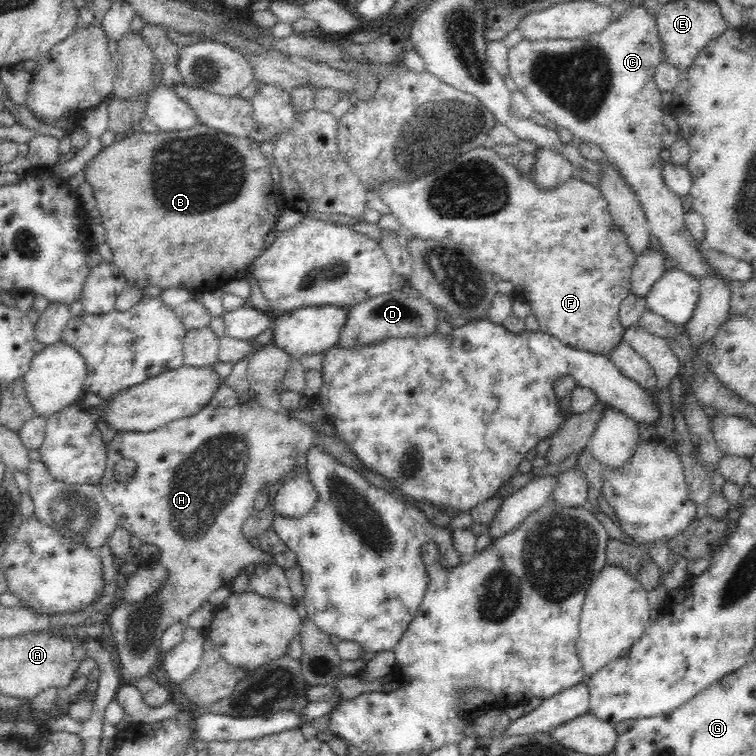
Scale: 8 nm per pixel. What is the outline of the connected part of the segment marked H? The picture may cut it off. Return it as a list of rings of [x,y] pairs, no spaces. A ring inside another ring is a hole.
[[[274,341],[270,344],[262,345],[256,347],[256,349],[250,354],[247,368],[247,377],[250,383],[250,388],[254,392],[258,393],[258,397],[247,404],[240,404],[236,408],[224,408],[224,407],[212,407],[207,405],[186,418],[179,418],[178,420],[169,422],[156,430],[138,432],[138,431],[126,431],[121,433],[116,433],[115,437],[111,442],[107,444],[107,465],[101,480],[101,489],[103,490],[104,496],[110,506],[115,512],[118,526],[126,529],[133,540],[136,543],[146,543],[154,544],[160,548],[160,555],[156,560],[158,563],[162,563],[168,573],[170,573],[170,578],[168,582],[158,590],[158,592],[152,592],[148,599],[143,599],[136,602],[130,602],[130,604],[125,603],[121,605],[120,603],[114,604],[110,609],[108,616],[108,623],[112,626],[112,635],[114,635],[114,640],[116,641],[116,650],[118,654],[119,662],[119,677],[121,680],[121,685],[132,685],[134,680],[142,680],[142,678],[150,677],[154,672],[160,669],[162,651],[160,651],[160,636],[163,636],[164,630],[172,626],[172,624],[185,622],[190,614],[194,613],[202,603],[207,602],[210,594],[218,588],[228,587],[230,583],[236,576],[244,569],[248,564],[256,565],[273,565],[278,561],[278,558],[273,556],[270,552],[264,552],[259,549],[259,547],[252,547],[249,540],[241,533],[242,523],[255,511],[254,501],[258,491],[263,487],[269,487],[271,484],[277,483],[280,478],[286,476],[289,478],[288,472],[298,463],[297,458],[301,455],[306,454],[309,448],[317,440],[314,431],[304,423],[296,419],[296,417],[287,416],[287,410],[284,409],[279,401],[279,391],[282,389],[280,386],[290,362],[293,358],[280,347],[274,345]],[[122,459],[130,459],[136,461],[137,468],[134,478],[130,482],[118,482],[113,475],[113,468],[116,466],[118,461]]]

